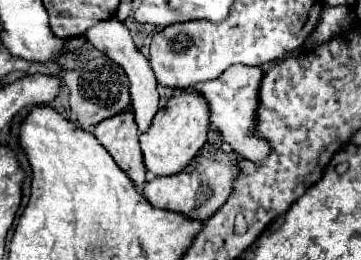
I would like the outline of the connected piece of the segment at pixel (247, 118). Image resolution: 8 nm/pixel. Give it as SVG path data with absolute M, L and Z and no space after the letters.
M235 64L215 80L199 82L195 86L185 88L189 92L197 92L199 96L203 96L207 100L209 122L221 132L223 140L229 146L233 146L241 156L247 156L253 162L263 160L265 156L271 154L271 148L267 146L267 142L255 132L255 104L259 104L259 100L255 100L255 92L259 92L261 78L263 78L261 68Z

